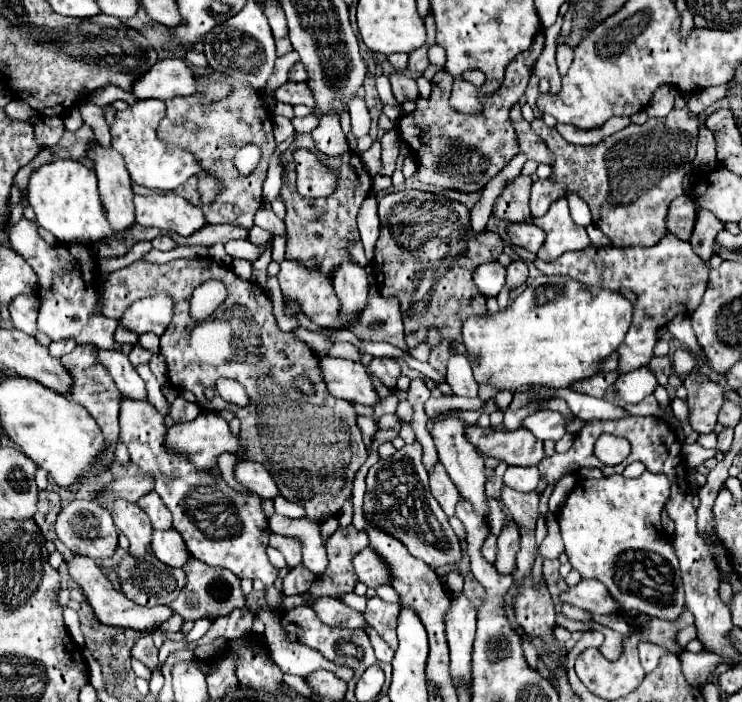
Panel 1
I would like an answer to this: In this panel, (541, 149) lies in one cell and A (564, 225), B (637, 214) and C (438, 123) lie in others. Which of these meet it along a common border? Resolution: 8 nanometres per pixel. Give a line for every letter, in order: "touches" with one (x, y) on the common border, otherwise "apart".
A: apart
B: touches (544, 142)
C: touches (513, 126)

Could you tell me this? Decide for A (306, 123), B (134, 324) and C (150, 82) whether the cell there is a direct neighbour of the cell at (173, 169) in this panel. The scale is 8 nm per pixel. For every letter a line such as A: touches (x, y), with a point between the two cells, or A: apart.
A: apart
B: apart
C: touches (150, 98)

